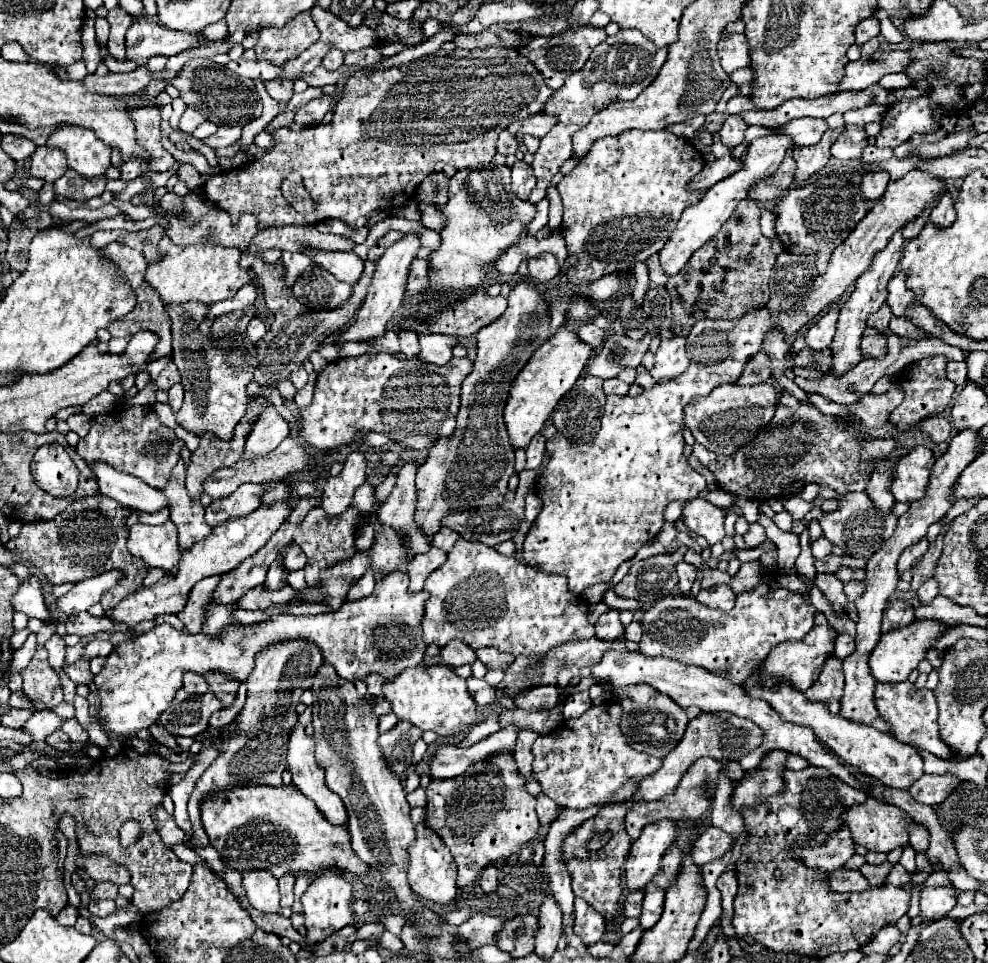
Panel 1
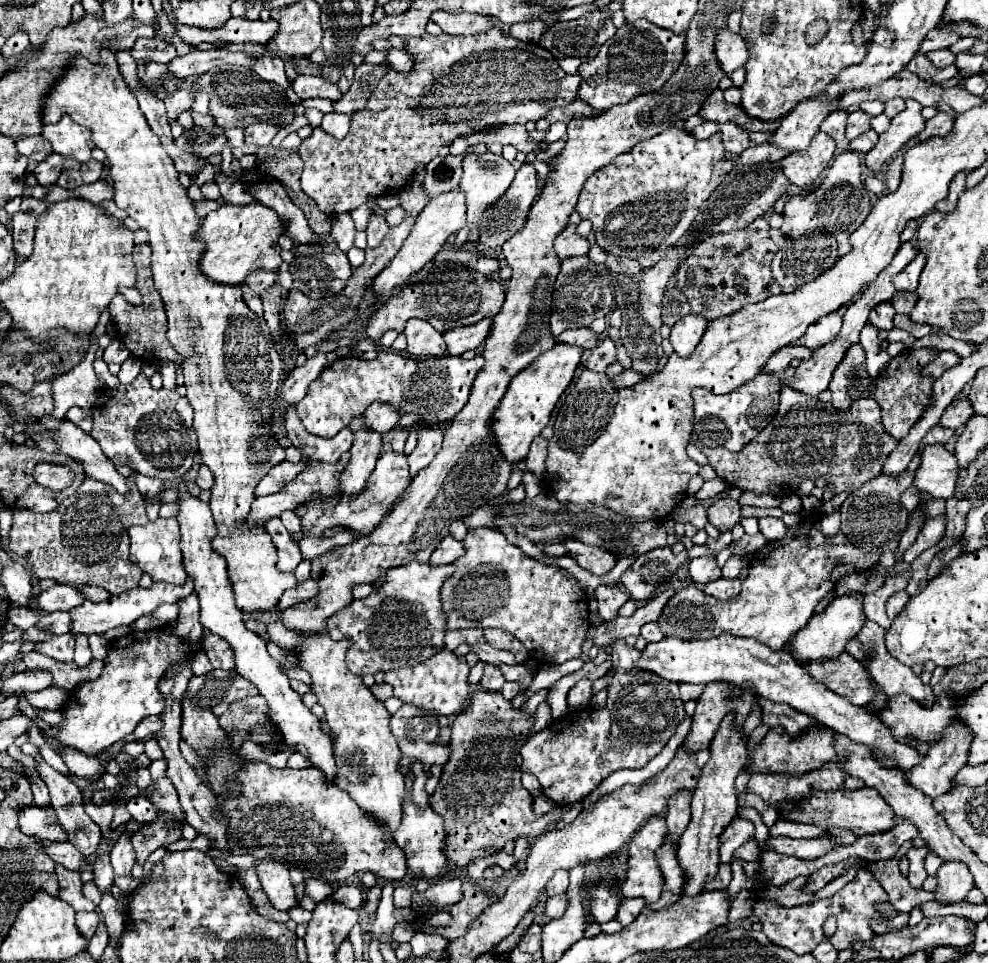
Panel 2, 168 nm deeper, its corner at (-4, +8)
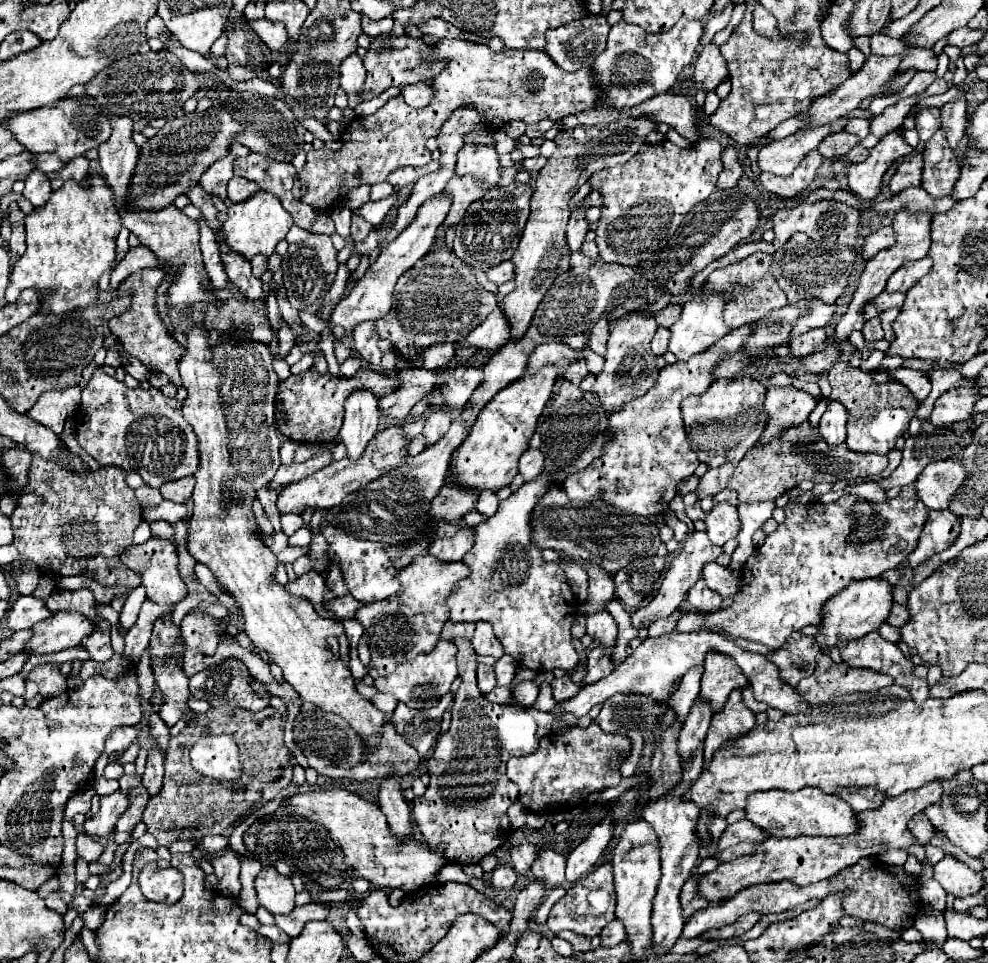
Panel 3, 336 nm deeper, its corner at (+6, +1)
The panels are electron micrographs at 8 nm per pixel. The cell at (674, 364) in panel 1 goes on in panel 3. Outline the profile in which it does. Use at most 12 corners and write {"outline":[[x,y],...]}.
{"outline":[[694,297],[670,327],[668,351],[688,361],[728,333],[724,299]]}

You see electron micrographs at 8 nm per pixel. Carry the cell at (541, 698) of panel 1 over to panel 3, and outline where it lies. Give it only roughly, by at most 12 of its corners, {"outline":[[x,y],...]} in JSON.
{"outline":[[496,686],[486,699],[502,705],[510,702],[507,686]]}

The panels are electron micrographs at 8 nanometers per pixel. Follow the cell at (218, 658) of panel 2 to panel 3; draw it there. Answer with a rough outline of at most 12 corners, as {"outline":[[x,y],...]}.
{"outline":[[188,613],[180,625],[186,647],[216,653],[212,617]]}

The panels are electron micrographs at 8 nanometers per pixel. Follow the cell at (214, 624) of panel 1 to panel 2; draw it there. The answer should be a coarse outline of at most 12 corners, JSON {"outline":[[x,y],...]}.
{"outline":[[182,484],[178,524],[200,624],[232,646],[286,748],[336,776],[330,738],[244,626],[212,512]]}

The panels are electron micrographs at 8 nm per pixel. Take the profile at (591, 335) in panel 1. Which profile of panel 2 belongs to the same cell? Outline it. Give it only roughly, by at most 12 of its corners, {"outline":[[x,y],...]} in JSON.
{"outline":[[590,328],[566,330],[556,336],[560,344],[594,348],[600,338]]}

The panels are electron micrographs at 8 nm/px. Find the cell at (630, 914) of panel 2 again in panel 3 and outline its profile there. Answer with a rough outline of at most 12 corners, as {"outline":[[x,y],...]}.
{"outline":[[620,919],[604,927],[602,945],[616,945],[626,939]]}

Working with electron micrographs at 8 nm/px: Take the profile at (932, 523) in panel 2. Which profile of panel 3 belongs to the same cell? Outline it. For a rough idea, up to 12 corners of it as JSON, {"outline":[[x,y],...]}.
{"outline":[[930,511],[906,563],[916,569],[960,533],[952,511]]}

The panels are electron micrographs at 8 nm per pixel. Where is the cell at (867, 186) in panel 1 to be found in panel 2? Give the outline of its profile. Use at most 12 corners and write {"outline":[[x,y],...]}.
{"outline":[[898,154],[886,172],[890,192],[898,190],[904,156]]}

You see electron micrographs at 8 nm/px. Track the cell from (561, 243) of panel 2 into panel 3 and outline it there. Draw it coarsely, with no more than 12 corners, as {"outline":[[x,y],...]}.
{"outline":[[582,203],[566,227],[566,243],[572,253],[580,251],[588,223]]}

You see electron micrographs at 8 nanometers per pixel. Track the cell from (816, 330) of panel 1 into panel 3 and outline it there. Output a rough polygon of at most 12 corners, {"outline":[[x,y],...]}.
{"outline":[[810,329],[790,339],[794,357],[818,351],[826,341],[824,329]]}

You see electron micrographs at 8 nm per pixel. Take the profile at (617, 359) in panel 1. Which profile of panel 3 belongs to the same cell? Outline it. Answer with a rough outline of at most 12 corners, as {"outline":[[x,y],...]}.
{"outline":[[578,359],[562,371],[572,383],[582,383],[588,375],[586,359]]}

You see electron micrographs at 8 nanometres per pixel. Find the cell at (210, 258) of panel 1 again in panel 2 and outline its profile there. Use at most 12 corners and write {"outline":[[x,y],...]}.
{"outline":[[264,204],[204,218],[200,268],[220,284],[276,270],[286,232]]}

